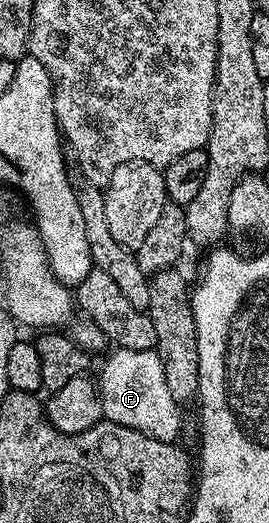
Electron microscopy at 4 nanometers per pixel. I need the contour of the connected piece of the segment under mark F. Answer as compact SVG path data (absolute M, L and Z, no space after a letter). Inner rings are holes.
M116 348L113 351L98 373L105 419L126 428L134 428L154 440L176 442L180 434L181 407L166 389L166 375L162 372L160 357L155 350Z

